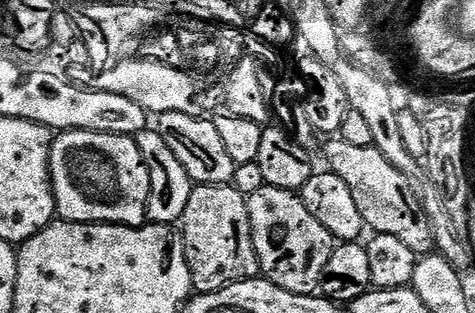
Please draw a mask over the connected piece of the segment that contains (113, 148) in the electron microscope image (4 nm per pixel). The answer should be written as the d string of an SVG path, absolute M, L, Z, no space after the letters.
M86 130L61 131L52 141L48 168L52 171L52 193L59 219L79 224L125 224L131 228L140 228L148 220L150 170L146 170L133 137Z

